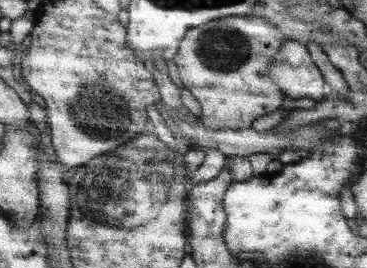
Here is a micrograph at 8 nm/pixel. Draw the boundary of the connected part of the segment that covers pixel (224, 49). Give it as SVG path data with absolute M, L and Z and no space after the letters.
M218 18L210 20L202 26L196 26L194 30L188 30L178 44L178 54L172 60L178 68L180 84L198 100L200 104L200 118L198 122L206 126L208 130L246 130L252 126L254 120L262 116L274 114L280 106L286 94L272 82L270 66L276 58L280 46L286 42L286 36L280 32L278 26L272 26L264 18Z

